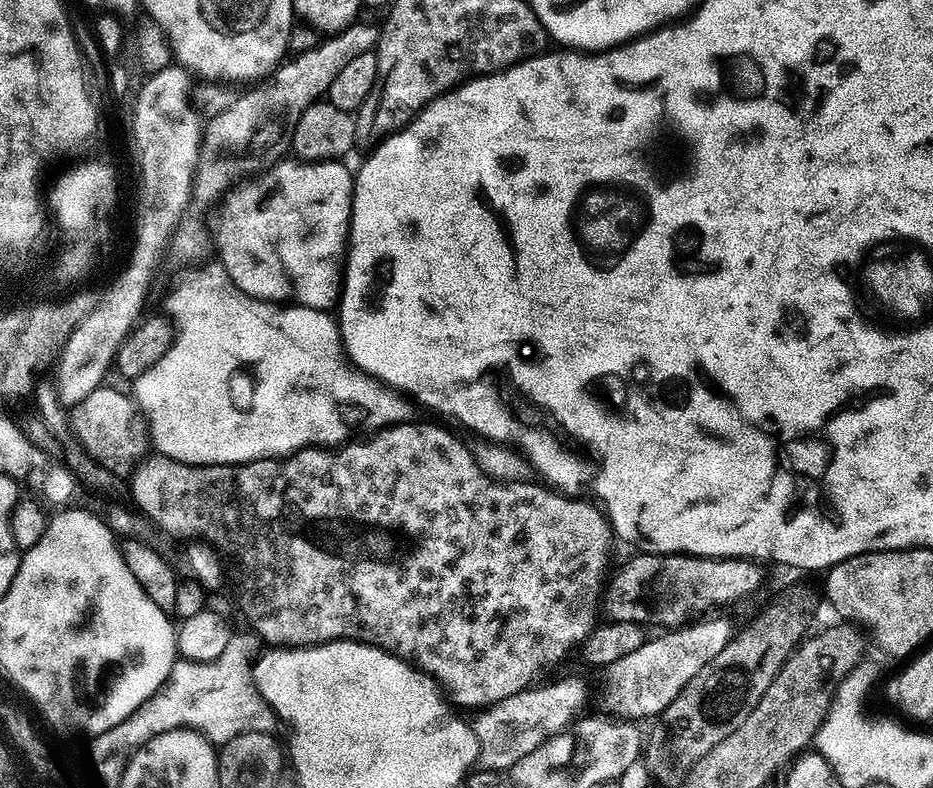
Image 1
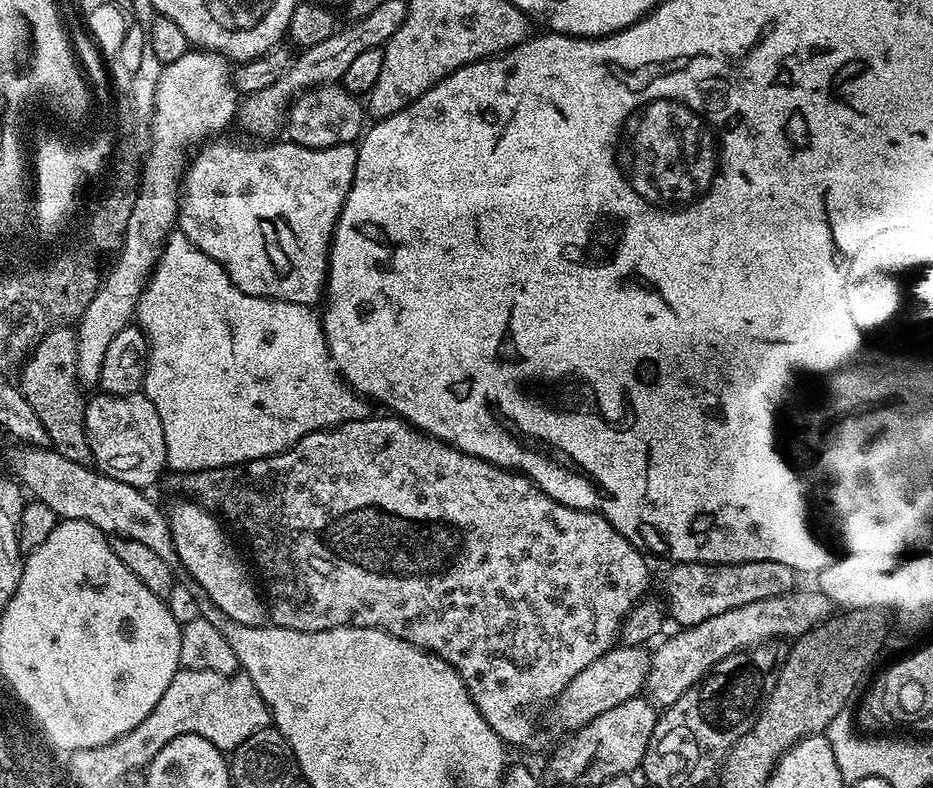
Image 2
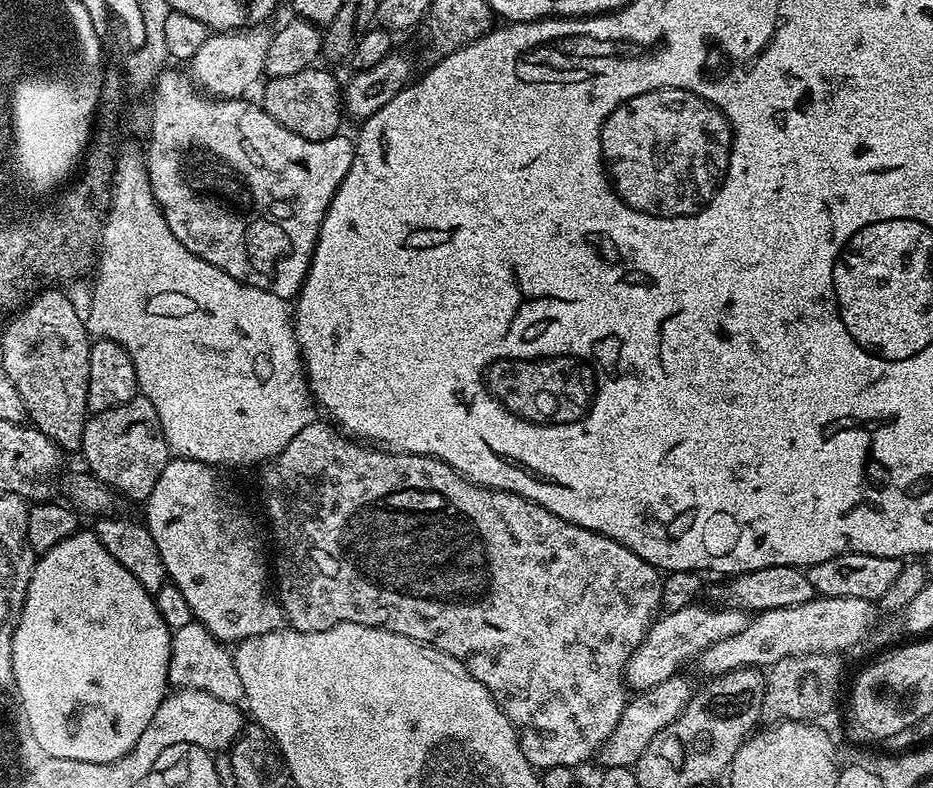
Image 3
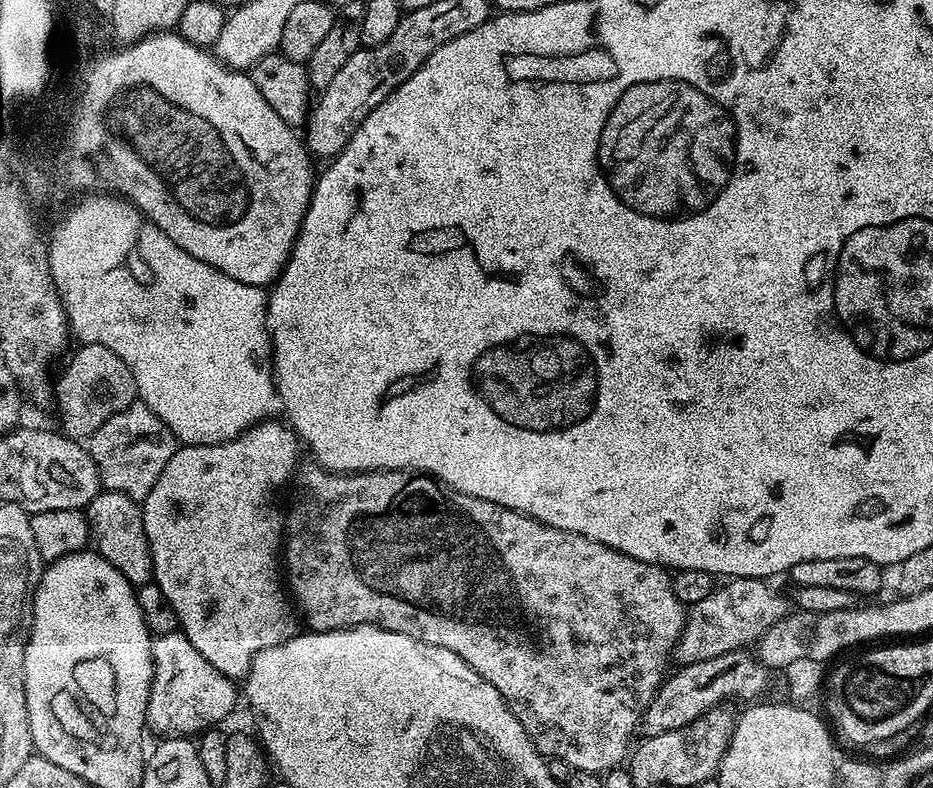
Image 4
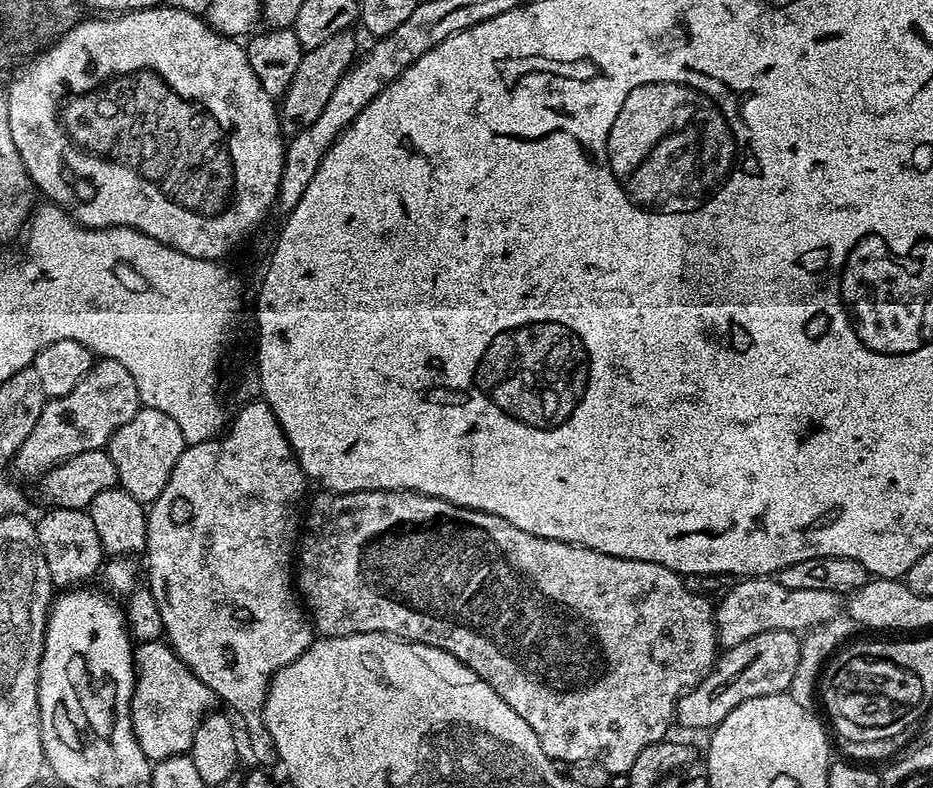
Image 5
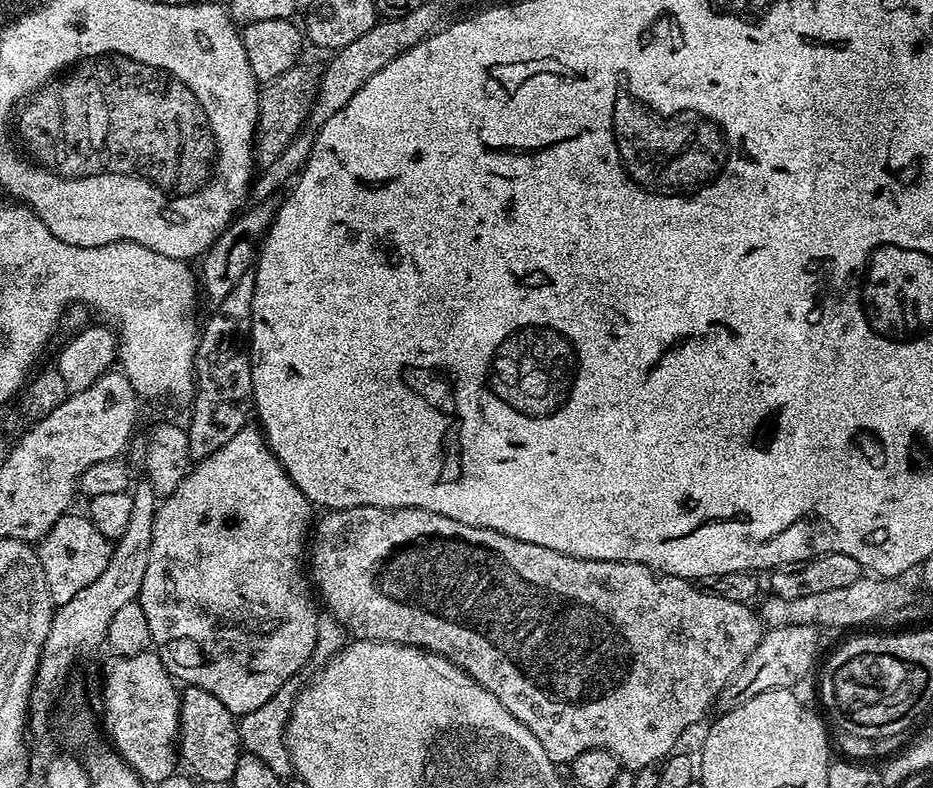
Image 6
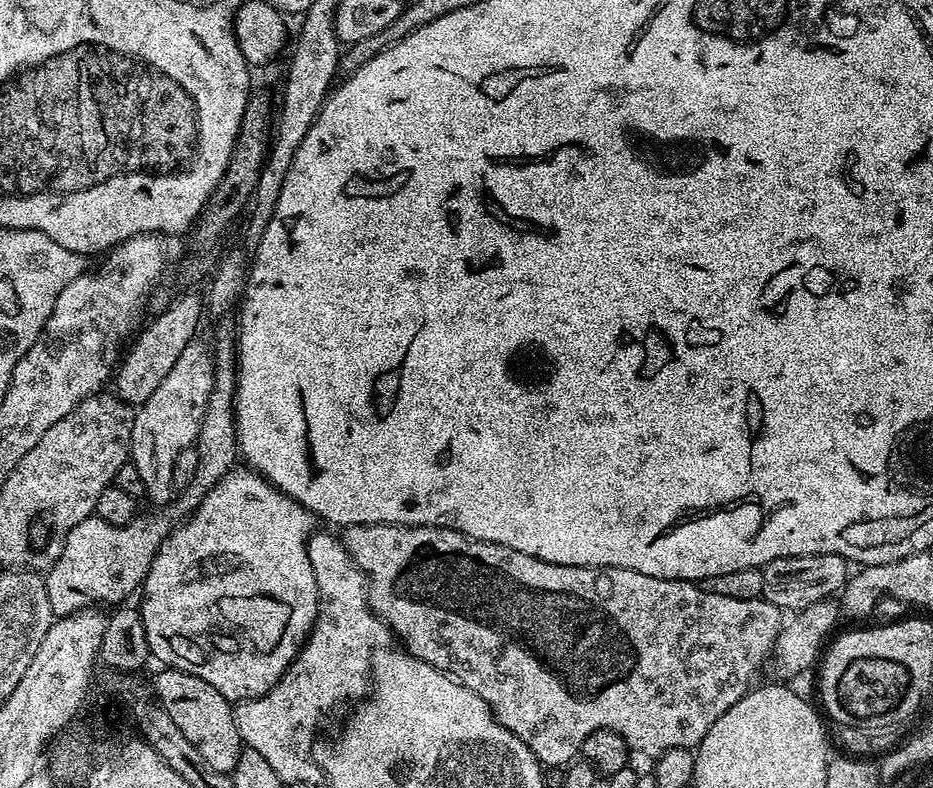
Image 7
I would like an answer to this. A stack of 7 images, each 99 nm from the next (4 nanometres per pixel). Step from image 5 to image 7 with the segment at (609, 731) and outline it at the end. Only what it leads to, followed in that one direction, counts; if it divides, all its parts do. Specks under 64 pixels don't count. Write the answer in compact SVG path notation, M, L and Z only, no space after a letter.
M350 524L343 529L342 539L344 549L350 554L350 558L364 571L364 575L368 577L368 605L372 607L372 612L379 618L388 631L392 633L397 641L401 640L403 647L412 656L418 657L422 662L426 662L430 666L434 666L439 672L446 672L452 679L456 680L462 686L466 686L470 690L474 690L474 694L478 694L478 698L482 698L482 702L486 702L490 706L490 710L496 715L496 720L506 726L506 730L510 730L510 734L514 734L518 738L522 738L522 742L526 742L526 746L540 761L541 765L558 768L567 766L577 759L582 742L586 742L586 738L590 734L594 734L594 730L614 730L614 734L622 734L622 738L627 742L629 749L633 753L645 752L649 758L661 756L666 750L674 750L675 748L691 748L695 749L702 742L702 738L706 738L706 734L710 730L710 726L714 726L714 722L718 718L722 718L722 714L726 714L726 710L730 710L730 706L734 706L734 702L741 700L746 693L753 687L756 675L760 672L760 667L769 663L770 657L773 655L776 647L776 639L780 634L782 627L781 609L776 608L769 600L763 598L759 600L739 600L738 598L722 598L722 594L706 594L706 590L702 590L699 583L689 582L687 580L667 580L666 578L650 578L650 574L642 574L638 570L626 570L625 568L583 568L582 566L562 566L554 562L542 562L538 558L534 558L530 554L522 554L522 550L514 550L510 546L502 546L494 542L486 542L485 540L475 540L466 534L462 534L453 528L435 528L434 526L418 526L417 524Z

